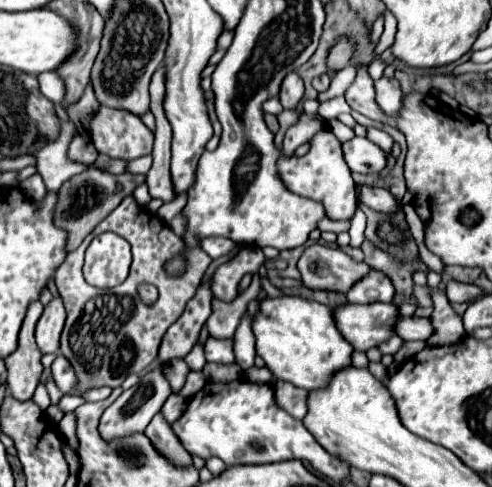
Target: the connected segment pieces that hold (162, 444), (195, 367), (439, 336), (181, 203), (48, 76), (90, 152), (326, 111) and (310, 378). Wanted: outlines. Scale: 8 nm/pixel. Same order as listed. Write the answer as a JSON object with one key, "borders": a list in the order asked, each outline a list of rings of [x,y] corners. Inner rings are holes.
{"borders":[[[[156,413],[150,421],[150,425],[144,431],[150,441],[154,443],[154,447],[168,457],[170,461],[174,461],[176,465],[190,465],[192,457],[190,453],[186,453],[186,449],[182,449],[182,443],[178,441],[176,433],[172,431],[172,427],[166,423],[166,419],[162,417],[162,413]]],[[[196,343],[194,345],[194,349],[186,355],[186,363],[188,363],[188,367],[192,369],[192,371],[200,371],[202,367],[204,367],[204,363],[206,363],[206,359],[204,359],[204,345],[202,343]]],[[[436,291],[434,297],[434,311],[430,315],[430,321],[434,321],[434,337],[428,337],[428,345],[450,345],[454,341],[464,339],[464,327],[462,317],[454,313],[450,307],[446,295],[442,291]]],[[[187,192],[181,193],[176,198],[160,207],[157,215],[166,223],[169,223],[178,213],[180,213],[187,203]]],[[[54,71],[52,73],[40,73],[36,77],[38,77],[38,85],[40,85],[42,95],[48,97],[54,103],[58,117],[66,121],[68,119],[67,112],[60,106],[60,101],[64,97],[64,81],[62,79],[58,81],[58,77],[54,75]]],[[[78,133],[69,145],[68,157],[73,161],[90,165],[96,161],[98,155],[92,142],[81,133]]],[[[344,95],[324,101],[319,105],[319,114],[327,121],[337,118],[340,114],[351,113],[352,109],[347,104]]],[[[282,295],[276,299],[262,299],[252,321],[252,333],[256,337],[256,353],[270,369],[272,383],[288,381],[306,391],[324,387],[338,369],[350,365],[350,355],[354,351],[338,333],[330,309],[304,297]]]]}

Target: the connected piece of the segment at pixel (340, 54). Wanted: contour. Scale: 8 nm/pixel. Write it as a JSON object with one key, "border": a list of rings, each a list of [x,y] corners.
{"border":[[[342,37],[330,51],[328,65],[334,69],[344,69],[350,65],[350,55],[352,55],[352,43],[346,37]]]}

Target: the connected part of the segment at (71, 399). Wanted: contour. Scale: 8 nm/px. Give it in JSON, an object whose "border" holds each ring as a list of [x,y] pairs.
{"border":[[[66,395],[60,403],[58,403],[58,407],[64,411],[64,413],[70,413],[70,411],[74,411],[76,407],[80,407],[80,405],[84,405],[86,403],[86,399],[84,397],[76,397],[76,395]]]}

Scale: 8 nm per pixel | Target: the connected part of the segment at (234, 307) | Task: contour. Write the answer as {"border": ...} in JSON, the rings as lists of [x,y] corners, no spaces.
{"border":[[[258,273],[253,276],[251,283],[234,303],[224,303],[224,301],[214,297],[212,315],[206,321],[206,329],[208,329],[210,337],[214,337],[214,339],[230,339],[234,335],[246,305],[256,299],[259,294],[261,277]]]}

